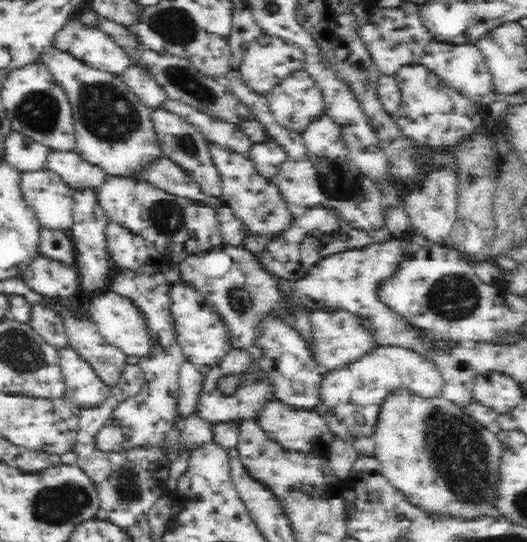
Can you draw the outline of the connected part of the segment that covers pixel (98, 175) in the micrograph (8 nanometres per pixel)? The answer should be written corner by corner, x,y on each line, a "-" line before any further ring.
50,149
45,168
50,172
58,173
62,181
72,189
92,187
97,190
108,178
107,174
100,167
85,161
79,153
74,151

